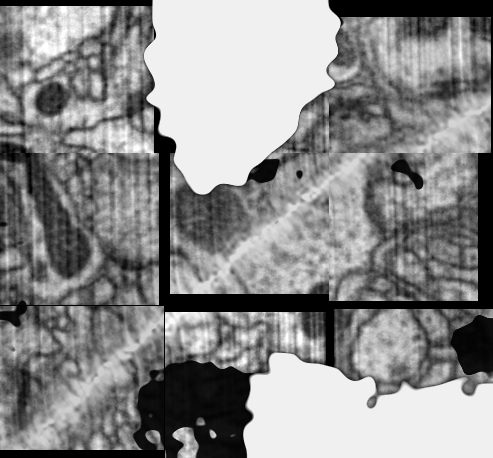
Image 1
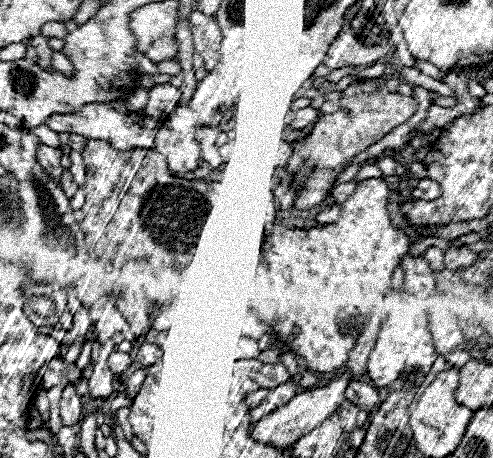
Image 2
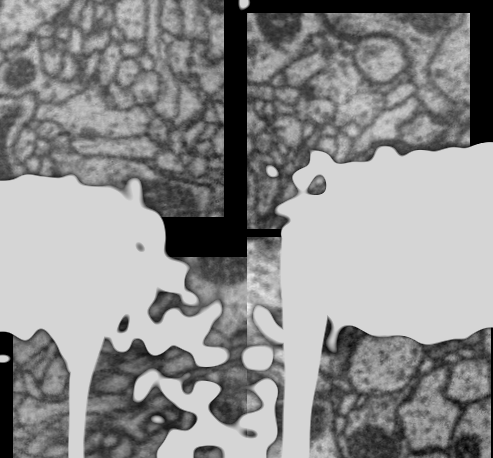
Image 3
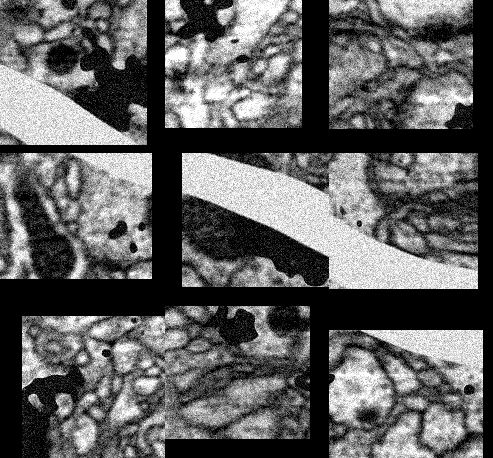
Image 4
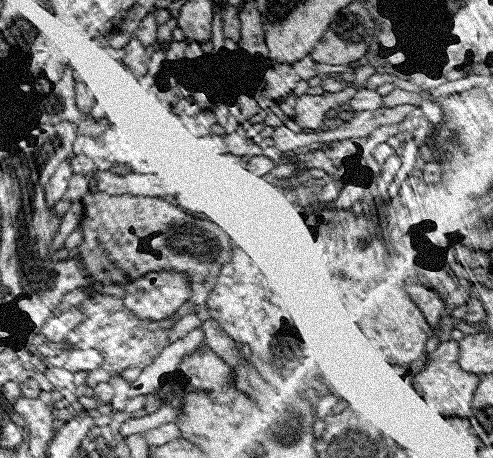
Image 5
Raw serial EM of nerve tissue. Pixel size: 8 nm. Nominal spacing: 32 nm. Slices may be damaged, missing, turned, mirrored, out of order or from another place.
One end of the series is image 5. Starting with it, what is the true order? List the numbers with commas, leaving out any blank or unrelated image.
5, 3, 1, 4, 2

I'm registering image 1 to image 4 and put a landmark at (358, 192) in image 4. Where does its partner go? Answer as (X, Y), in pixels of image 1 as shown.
(357, 217)

